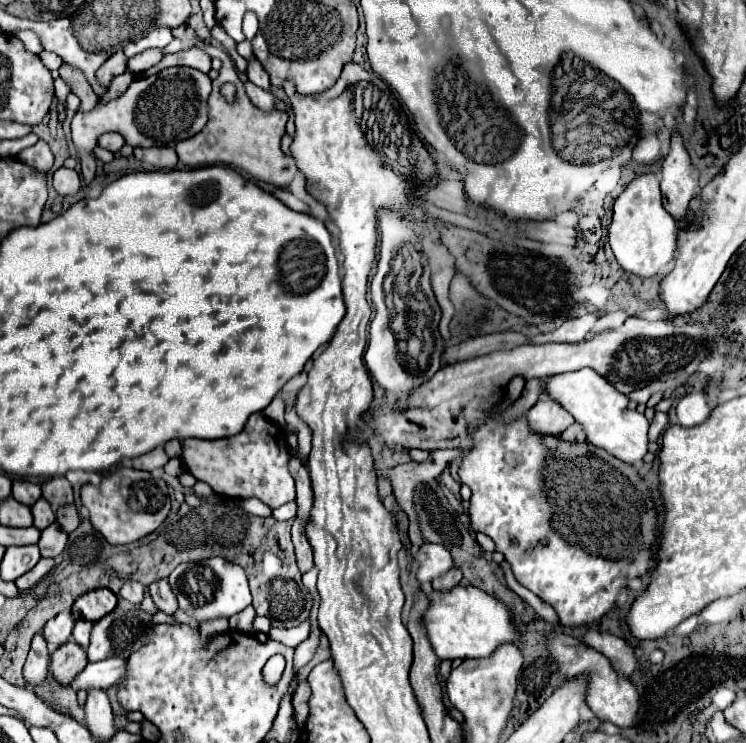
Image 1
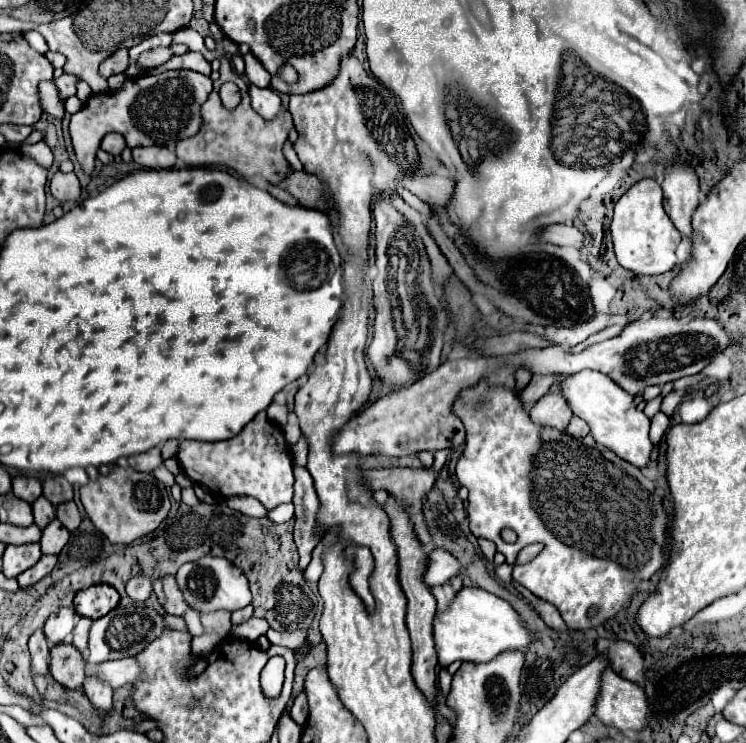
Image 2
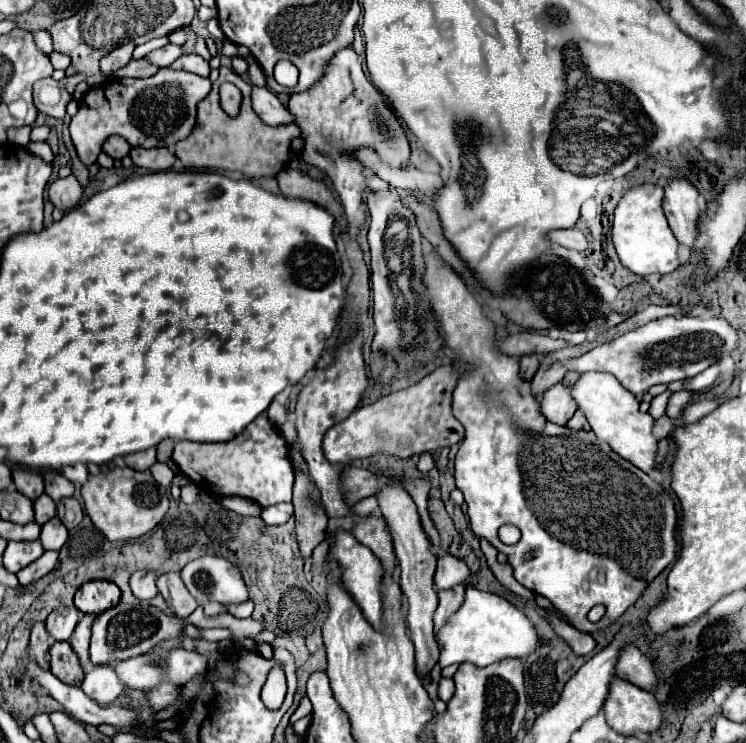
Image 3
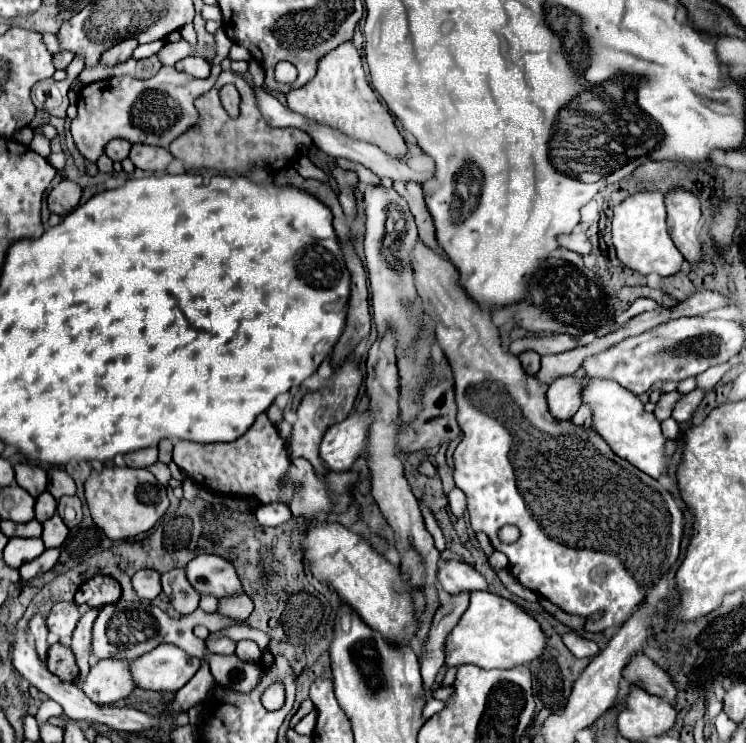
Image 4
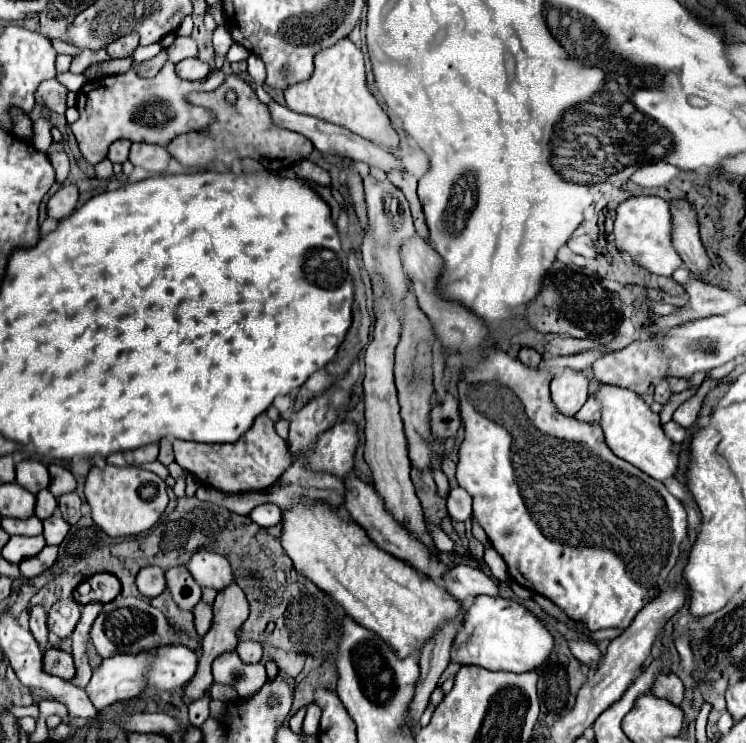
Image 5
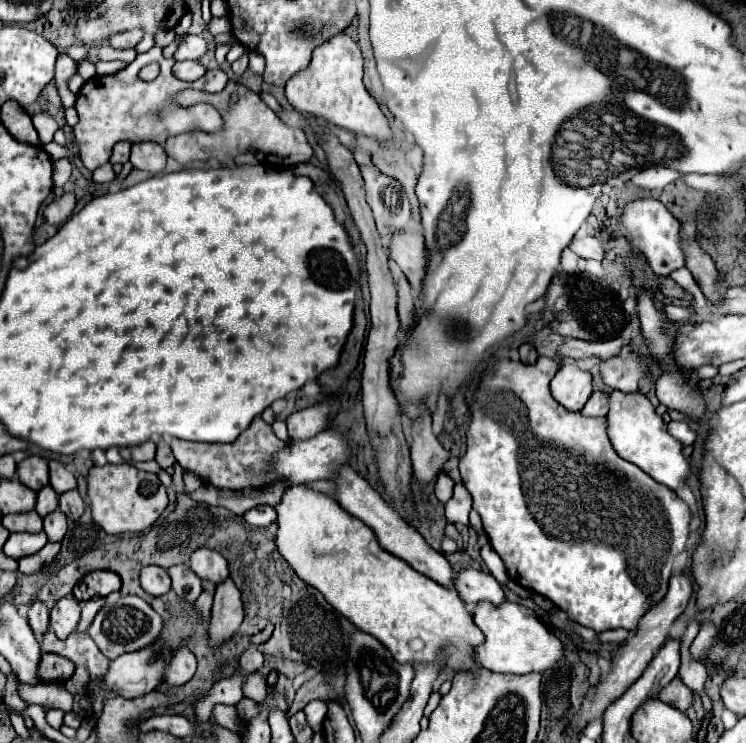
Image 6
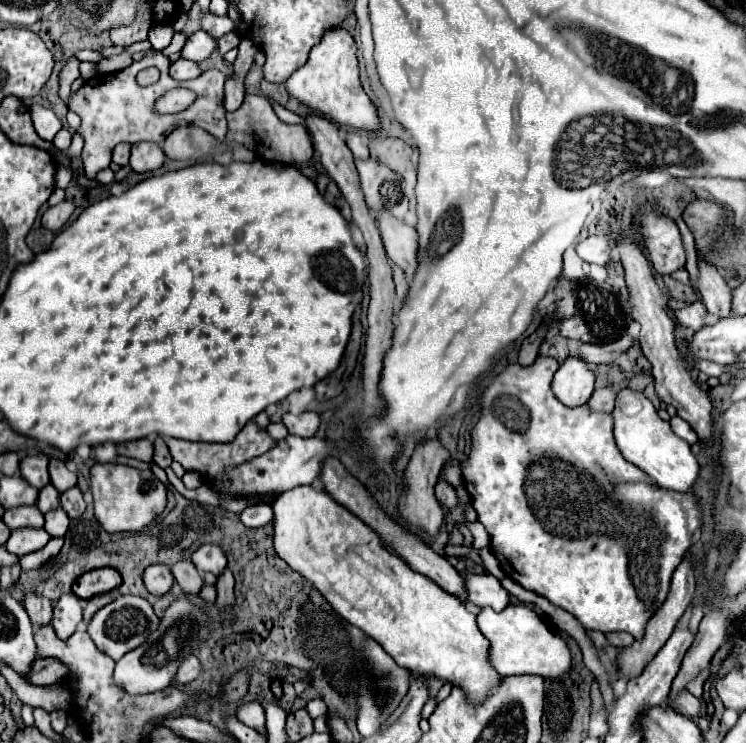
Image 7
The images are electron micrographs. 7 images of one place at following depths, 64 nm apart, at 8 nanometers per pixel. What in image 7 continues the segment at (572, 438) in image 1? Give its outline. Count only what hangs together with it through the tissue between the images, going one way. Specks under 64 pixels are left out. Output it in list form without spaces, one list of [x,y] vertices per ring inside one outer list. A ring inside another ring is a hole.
[[[610,386],[608,388],[600,388],[588,400],[588,408],[594,410],[594,412],[612,412],[614,398],[616,398],[616,390],[614,388],[610,388]]]

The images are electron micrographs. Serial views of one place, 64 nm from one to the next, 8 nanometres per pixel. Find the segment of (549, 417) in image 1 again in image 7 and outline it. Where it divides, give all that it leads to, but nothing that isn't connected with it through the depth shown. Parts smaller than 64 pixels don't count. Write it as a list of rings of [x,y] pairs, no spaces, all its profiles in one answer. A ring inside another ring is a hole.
[[[568,356],[566,362],[554,374],[552,392],[562,404],[570,408],[582,406],[590,400],[594,392],[594,374],[592,370],[588,370],[584,360]]]

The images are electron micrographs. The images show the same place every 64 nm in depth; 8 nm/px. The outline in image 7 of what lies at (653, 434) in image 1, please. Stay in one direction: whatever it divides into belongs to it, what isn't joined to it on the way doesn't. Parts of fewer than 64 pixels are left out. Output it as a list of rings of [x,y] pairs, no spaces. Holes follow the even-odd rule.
[[[674,416],[672,420],[670,420],[670,428],[672,428],[672,432],[676,434],[676,436],[682,436],[688,444],[694,444],[694,442],[698,442],[698,436],[696,436],[696,432],[690,428],[690,424],[686,422],[686,420],[682,420],[680,416]]]

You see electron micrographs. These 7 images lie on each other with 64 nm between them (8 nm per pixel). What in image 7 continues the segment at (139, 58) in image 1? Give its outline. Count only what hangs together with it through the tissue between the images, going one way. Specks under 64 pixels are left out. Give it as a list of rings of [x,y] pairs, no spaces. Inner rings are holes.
[[[204,30],[194,32],[192,36],[188,36],[184,48],[180,50],[180,58],[192,60],[192,62],[202,62],[216,50],[216,44],[218,44],[216,38],[212,38],[208,32],[204,32]]]

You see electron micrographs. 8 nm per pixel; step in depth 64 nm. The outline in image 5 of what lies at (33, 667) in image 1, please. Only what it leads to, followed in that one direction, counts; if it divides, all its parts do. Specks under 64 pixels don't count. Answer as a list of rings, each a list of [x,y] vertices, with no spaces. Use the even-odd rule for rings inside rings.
[[[34,606],[30,612],[30,632],[36,638],[42,650],[48,648],[48,626],[46,626],[46,612],[42,606]]]

